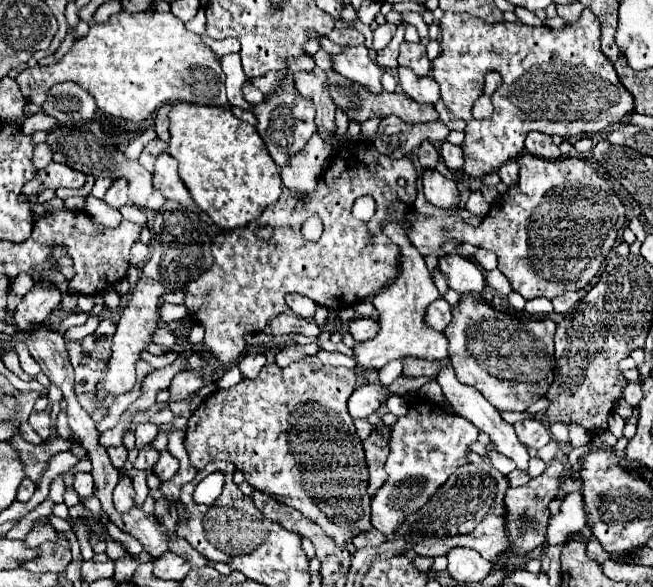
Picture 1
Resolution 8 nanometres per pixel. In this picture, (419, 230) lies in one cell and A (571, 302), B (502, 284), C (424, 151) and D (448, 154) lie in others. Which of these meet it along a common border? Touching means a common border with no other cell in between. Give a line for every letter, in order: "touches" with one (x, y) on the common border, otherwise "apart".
A: touches (564, 293)
B: touches (506, 278)
C: apart
D: apart

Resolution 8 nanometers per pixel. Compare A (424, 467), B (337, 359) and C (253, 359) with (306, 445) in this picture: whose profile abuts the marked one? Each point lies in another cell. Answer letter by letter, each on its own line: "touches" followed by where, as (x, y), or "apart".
A: touches (371, 512)
B: touches (332, 365)
C: touches (258, 373)

